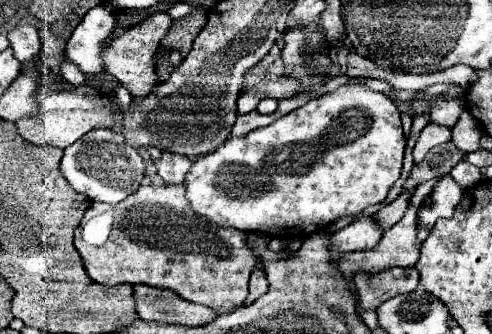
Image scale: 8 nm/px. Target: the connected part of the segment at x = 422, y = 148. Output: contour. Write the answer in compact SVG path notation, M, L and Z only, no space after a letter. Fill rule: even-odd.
M430 122L430 124L420 132L418 142L416 142L416 146L414 146L414 152L412 152L412 154L414 154L414 164L420 162L420 160L428 154L428 150L430 150L432 146L442 144L442 142L448 142L450 136L452 136L450 128Z

